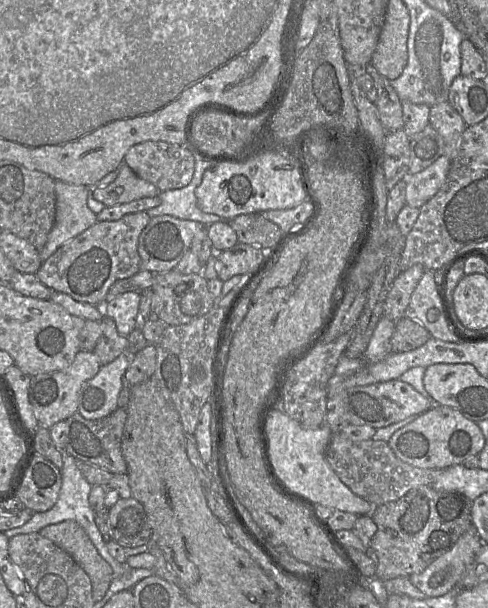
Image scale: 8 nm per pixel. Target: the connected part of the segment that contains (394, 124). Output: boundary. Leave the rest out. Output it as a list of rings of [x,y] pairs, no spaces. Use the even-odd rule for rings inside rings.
[[[371,63],[366,65],[365,69],[371,75],[377,89],[377,99],[374,104],[383,127],[387,132],[402,129],[404,126],[402,102],[390,80],[380,74]]]

